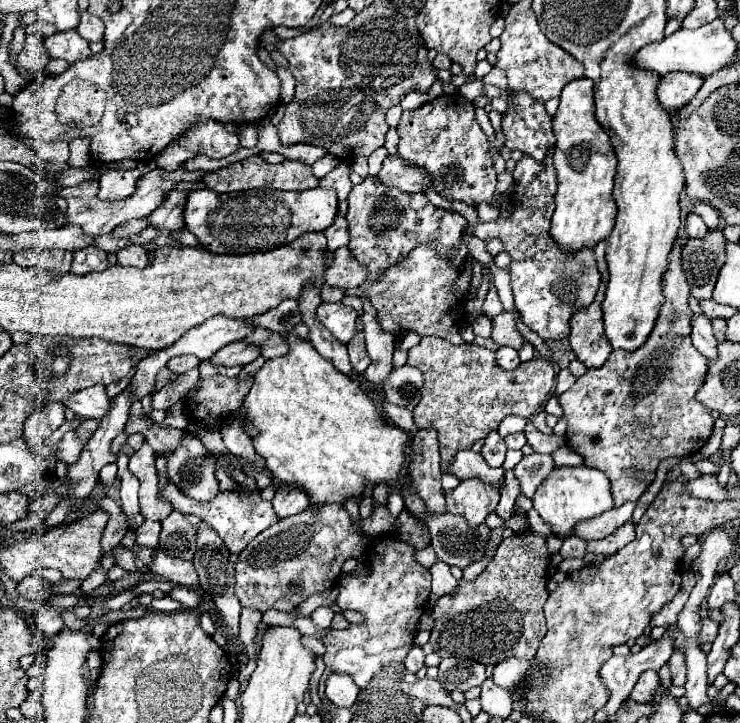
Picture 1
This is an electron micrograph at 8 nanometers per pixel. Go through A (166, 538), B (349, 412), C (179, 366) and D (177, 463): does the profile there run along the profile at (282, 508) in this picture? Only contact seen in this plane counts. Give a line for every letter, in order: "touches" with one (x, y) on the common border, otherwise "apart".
A: apart
B: touches (298, 489)
C: apart
D: apart

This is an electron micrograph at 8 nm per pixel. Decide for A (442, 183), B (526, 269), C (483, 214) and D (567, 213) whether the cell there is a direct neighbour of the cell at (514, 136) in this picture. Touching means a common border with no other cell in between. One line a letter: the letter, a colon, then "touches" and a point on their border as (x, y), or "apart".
A: touches (506, 137)
B: touches (535, 159)
C: apart
D: touches (553, 132)

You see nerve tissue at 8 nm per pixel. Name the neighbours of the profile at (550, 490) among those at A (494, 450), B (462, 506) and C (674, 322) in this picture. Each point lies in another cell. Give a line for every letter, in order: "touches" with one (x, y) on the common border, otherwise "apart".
A: apart
B: apart
C: touches (608, 479)

